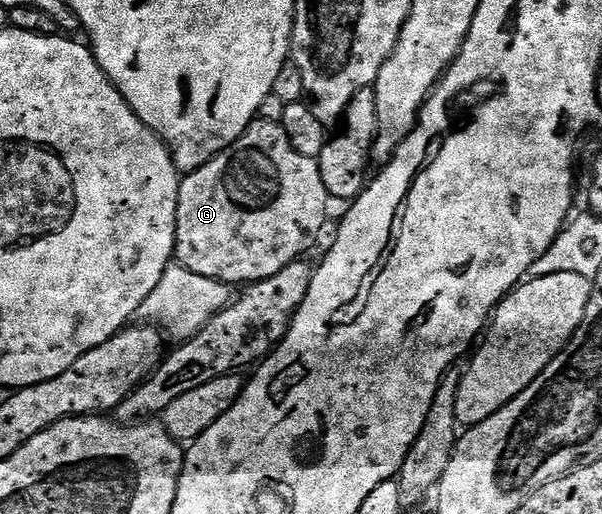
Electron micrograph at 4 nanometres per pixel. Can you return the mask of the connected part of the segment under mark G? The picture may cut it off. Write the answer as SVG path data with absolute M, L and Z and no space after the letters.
M261 117L250 123L247 130L243 132L240 139L237 139L230 147L223 149L211 161L207 161L199 169L188 172L181 179L179 193L177 194L177 220L175 221L175 259L180 266L186 267L191 273L197 273L199 277L209 277L220 283L230 285L248 285L258 283L261 279L270 279L279 273L284 267L291 263L296 263L302 258L305 246L309 243L309 238L320 229L325 223L325 206L330 206L331 200L325 191L323 179L317 168L317 160L299 153L294 149L282 129L280 122L270 121Z

